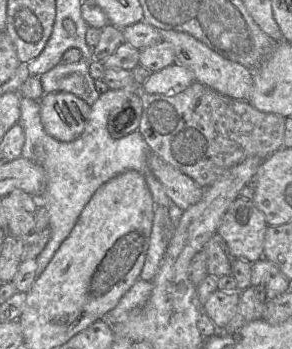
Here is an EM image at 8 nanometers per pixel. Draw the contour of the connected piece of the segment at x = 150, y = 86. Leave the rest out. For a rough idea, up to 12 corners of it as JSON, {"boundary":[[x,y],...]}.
{"boundary":[[174,63],[152,72],[139,88],[177,94],[195,82]]}

